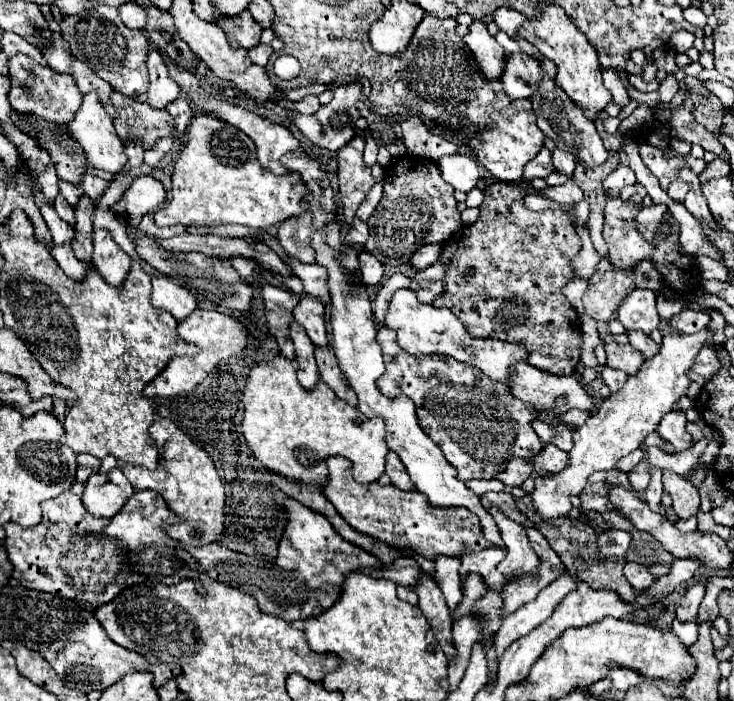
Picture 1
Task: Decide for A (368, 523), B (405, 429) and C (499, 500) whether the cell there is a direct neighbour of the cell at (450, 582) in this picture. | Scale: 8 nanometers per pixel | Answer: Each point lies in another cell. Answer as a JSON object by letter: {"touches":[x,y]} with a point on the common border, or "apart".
{"A":{"touches":[446,555]},"B":{"touches":[459,568]},"C":"apart"}

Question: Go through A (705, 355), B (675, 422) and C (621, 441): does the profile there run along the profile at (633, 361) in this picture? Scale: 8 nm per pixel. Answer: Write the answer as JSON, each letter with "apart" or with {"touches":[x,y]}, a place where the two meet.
{"A":"apart","B":"apart","C":{"touches":[638,369]}}

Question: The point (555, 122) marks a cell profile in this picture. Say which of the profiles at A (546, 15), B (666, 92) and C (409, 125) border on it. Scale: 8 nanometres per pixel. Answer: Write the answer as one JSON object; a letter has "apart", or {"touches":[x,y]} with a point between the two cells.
{"A":{"touches":[574,101]},"B":"apart","C":"apart"}

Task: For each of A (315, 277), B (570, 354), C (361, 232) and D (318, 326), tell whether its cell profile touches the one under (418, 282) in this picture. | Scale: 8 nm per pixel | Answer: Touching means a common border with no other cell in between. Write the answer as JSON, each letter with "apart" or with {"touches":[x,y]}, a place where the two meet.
{"A":"apart","B":{"touches":[444,280]},"C":"apart","D":"apart"}

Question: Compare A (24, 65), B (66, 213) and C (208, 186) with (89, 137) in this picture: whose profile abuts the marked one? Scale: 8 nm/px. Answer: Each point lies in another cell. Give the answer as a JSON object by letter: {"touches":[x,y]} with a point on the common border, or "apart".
{"A":{"touches":[75,112]},"B":"apart","C":"apart"}

